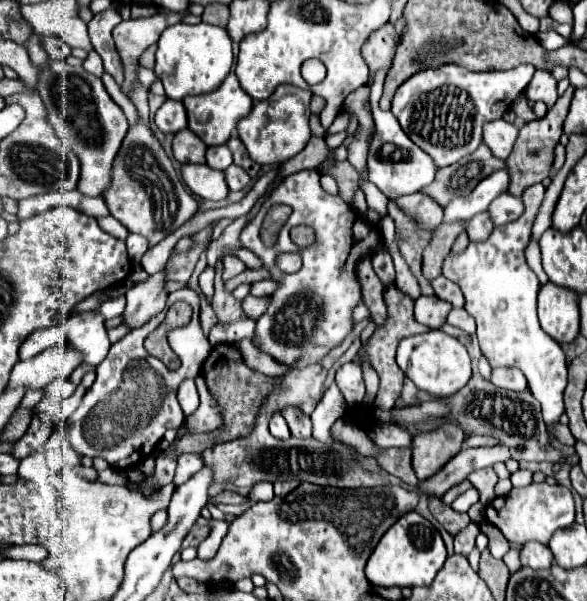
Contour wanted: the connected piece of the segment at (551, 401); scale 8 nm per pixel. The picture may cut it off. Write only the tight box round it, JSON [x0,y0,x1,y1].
[441,184,567,428]

